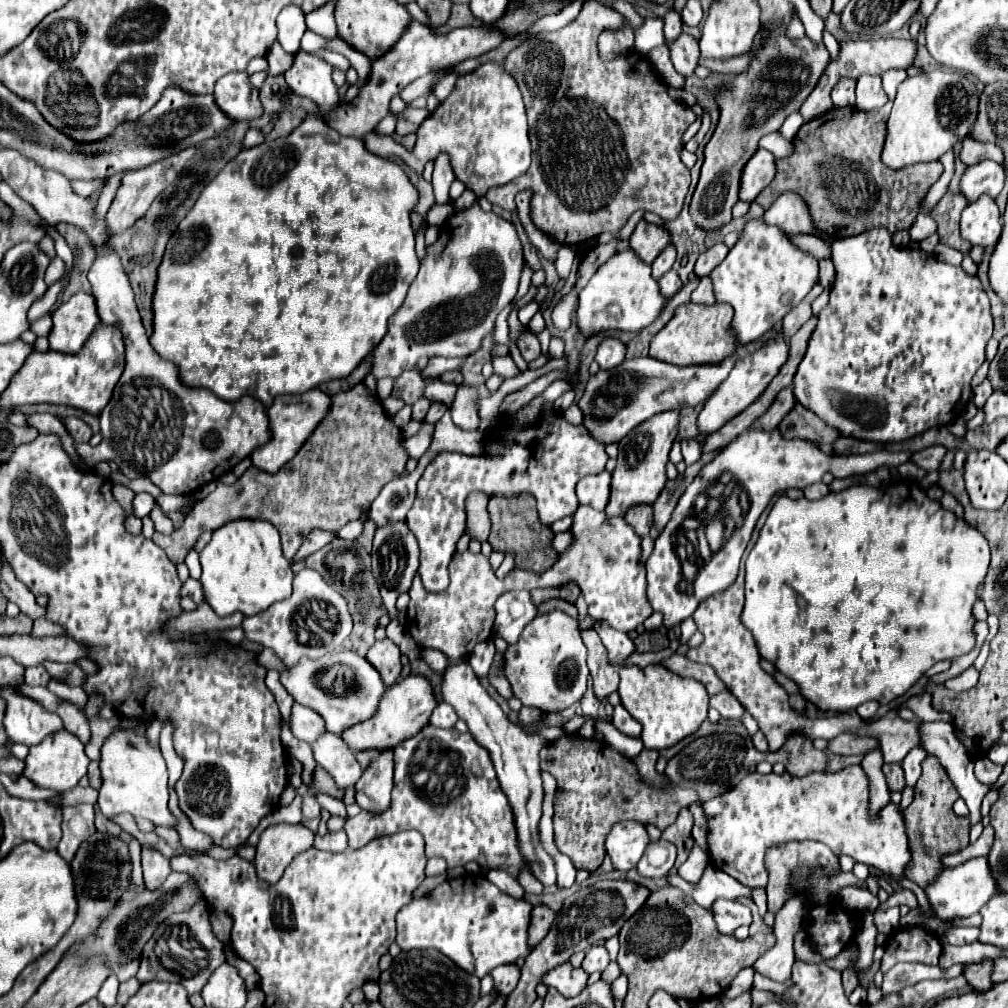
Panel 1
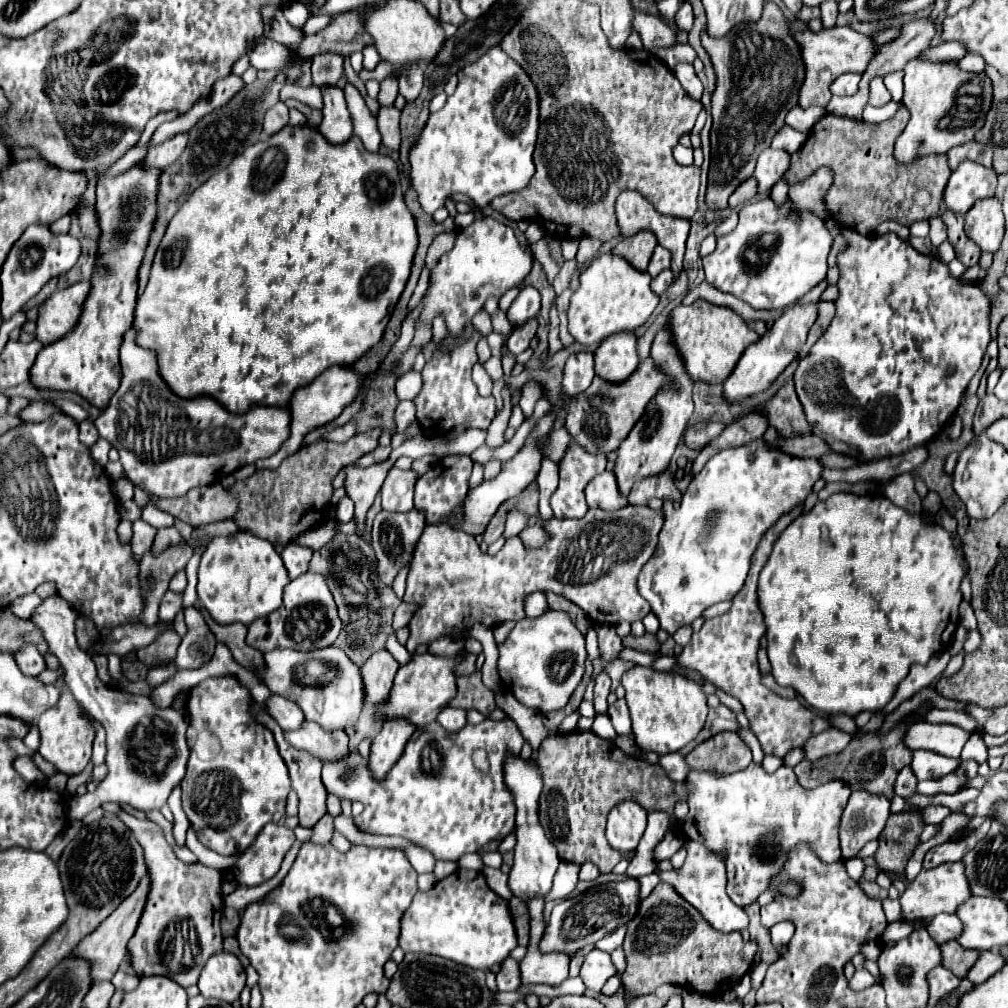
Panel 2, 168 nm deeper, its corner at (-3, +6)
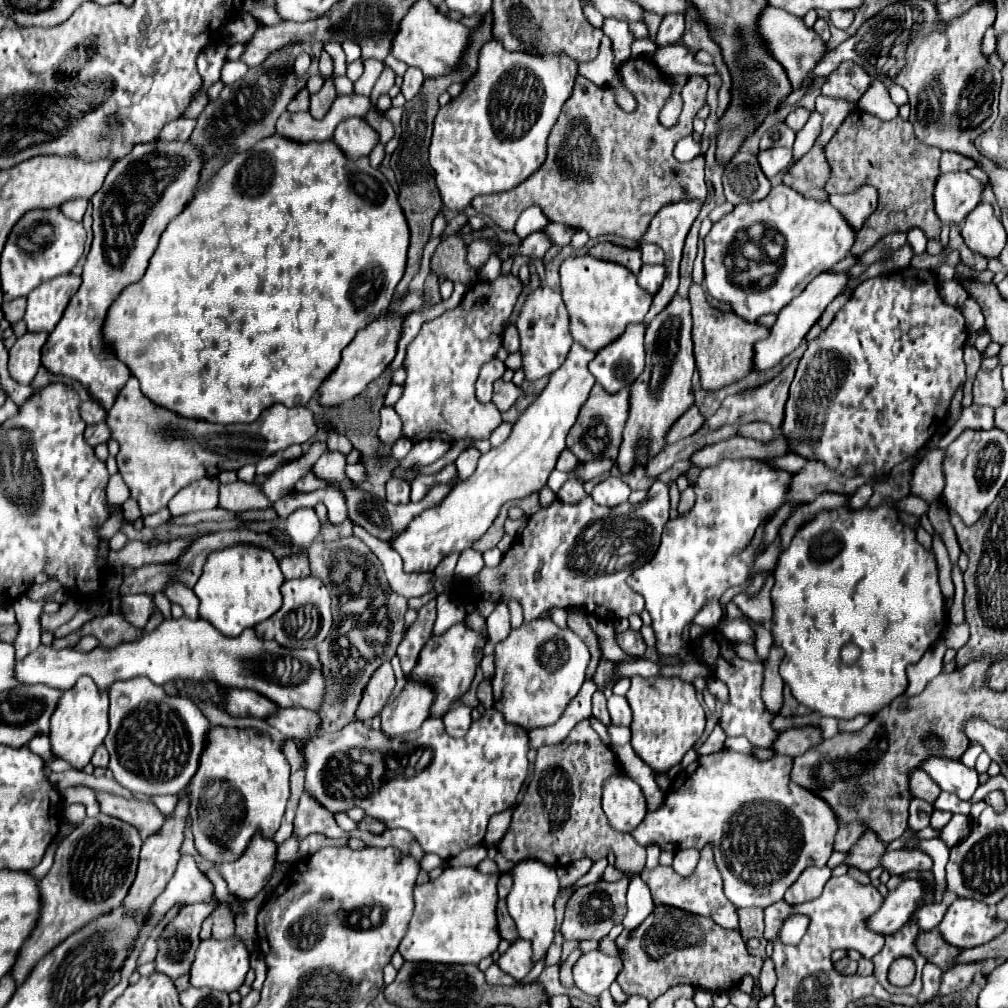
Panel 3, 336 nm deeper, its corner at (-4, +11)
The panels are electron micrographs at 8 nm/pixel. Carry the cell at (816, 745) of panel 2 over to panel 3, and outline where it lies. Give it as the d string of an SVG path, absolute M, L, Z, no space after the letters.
M799 726L799 728L789 728L789 730L779 732L771 750L779 756L801 756L803 752L807 752L807 748L813 748L821 740L823 738L819 736L817 728Z

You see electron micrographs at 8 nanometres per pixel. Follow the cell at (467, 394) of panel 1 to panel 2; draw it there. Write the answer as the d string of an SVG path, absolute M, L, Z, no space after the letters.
M476 363L476 365L474 365L472 379L474 379L474 383L476 383L476 387L478 387L480 395L488 397L488 395L490 395L490 391L492 391L492 379L490 379L490 375L484 371L484 367L482 367L480 363Z

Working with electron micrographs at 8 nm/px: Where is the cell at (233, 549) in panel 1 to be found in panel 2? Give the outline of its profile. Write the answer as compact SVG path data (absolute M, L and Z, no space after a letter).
M238 531L230 537L214 537L208 543L198 569L198 599L214 621L222 625L250 625L254 619L264 617L282 605L284 587L288 583L288 571L274 545L250 531Z

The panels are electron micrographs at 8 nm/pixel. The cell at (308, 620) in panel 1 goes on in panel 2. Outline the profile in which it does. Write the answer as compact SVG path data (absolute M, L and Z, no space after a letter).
M306 571L304 575L290 581L284 589L284 605L266 617L258 617L248 625L246 643L262 653L274 649L296 649L314 651L332 645L342 631L342 621L338 617L338 607L326 585L326 579L318 573Z

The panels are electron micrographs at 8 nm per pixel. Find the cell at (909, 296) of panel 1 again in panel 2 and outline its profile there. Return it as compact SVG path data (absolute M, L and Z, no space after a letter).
M842 229L842 235L848 245L836 259L840 269L836 315L814 349L798 363L794 383L814 435L830 443L832 451L870 461L928 443L952 419L992 339L990 299L978 283L954 277L944 261L918 253L896 233L860 235Z

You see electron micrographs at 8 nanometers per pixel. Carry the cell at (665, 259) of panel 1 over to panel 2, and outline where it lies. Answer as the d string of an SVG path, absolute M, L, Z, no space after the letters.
M662 245L656 247L652 259L650 259L650 265L648 265L648 273L652 277L656 277L660 271L664 269L670 269L670 261L672 261L672 253L668 249L664 249Z

